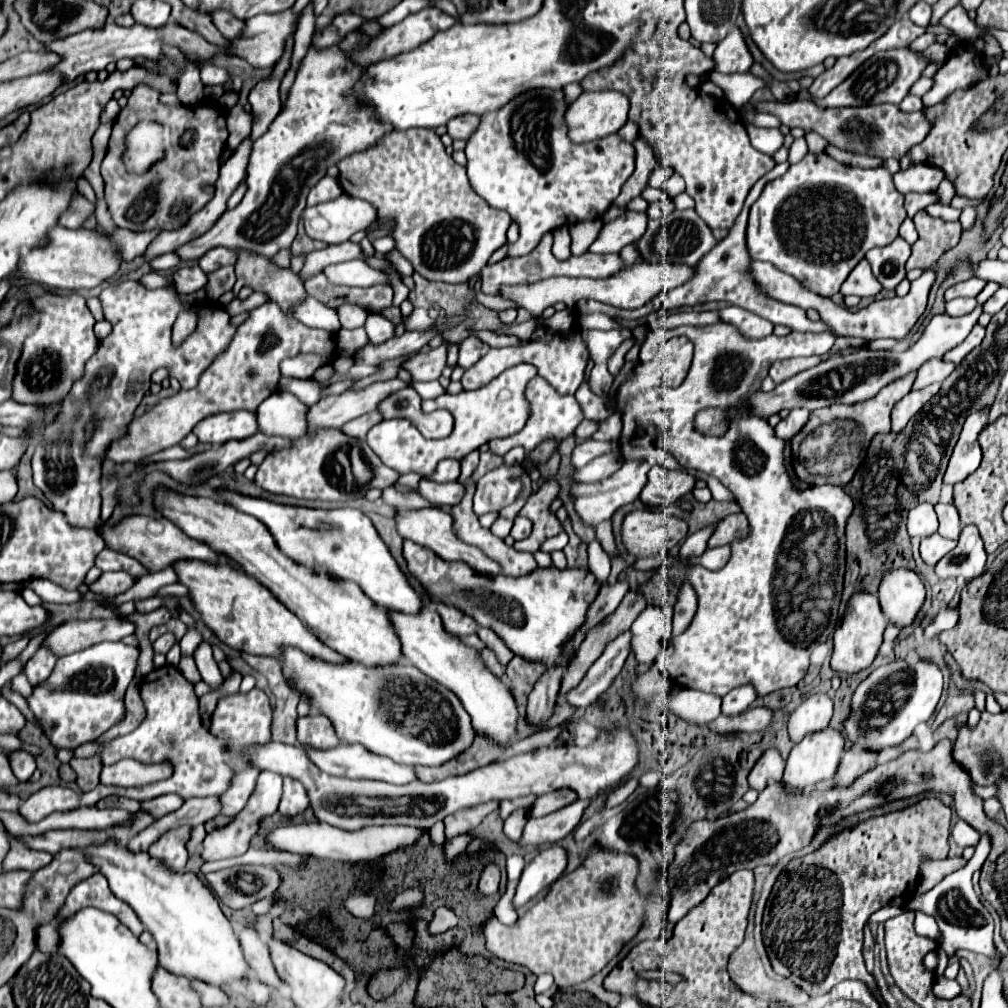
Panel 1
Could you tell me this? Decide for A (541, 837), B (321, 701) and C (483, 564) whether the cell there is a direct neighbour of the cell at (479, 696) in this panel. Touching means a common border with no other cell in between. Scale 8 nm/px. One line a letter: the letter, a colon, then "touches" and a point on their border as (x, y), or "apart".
A: apart
B: touches (446, 688)
C: apart

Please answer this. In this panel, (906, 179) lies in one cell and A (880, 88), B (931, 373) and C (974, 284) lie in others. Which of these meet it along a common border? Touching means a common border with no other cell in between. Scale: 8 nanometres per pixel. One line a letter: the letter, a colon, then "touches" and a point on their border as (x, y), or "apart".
A: apart
B: apart
C: apart

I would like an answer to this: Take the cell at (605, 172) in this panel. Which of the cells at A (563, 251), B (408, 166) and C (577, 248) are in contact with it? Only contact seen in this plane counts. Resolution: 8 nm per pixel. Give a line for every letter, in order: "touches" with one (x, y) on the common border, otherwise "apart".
A: touches (560, 227)
B: touches (485, 199)
C: touches (585, 220)

